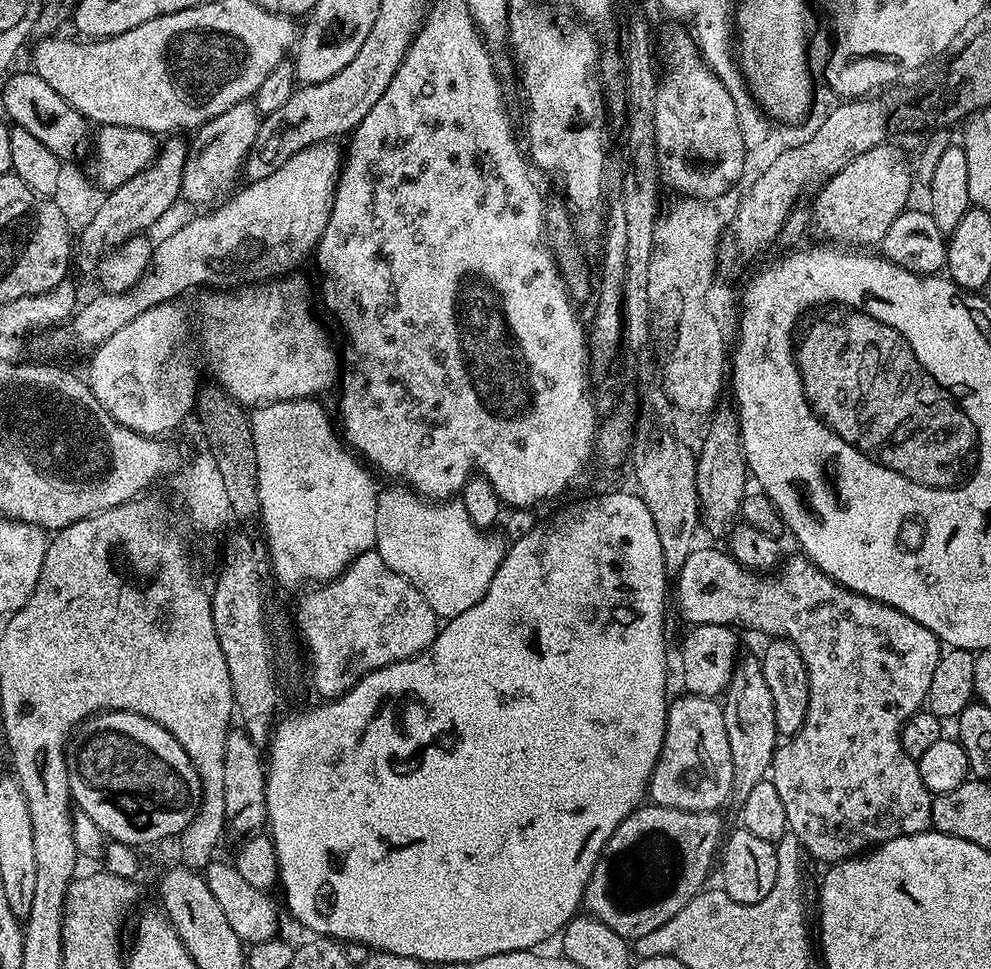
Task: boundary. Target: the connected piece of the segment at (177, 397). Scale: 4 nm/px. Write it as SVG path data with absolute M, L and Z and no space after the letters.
M180 302L158 304L150 306L150 310L142 310L134 322L126 322L122 330L110 334L110 338L106 338L106 342L102 342L91 356L86 373L88 389L94 398L98 398L98 402L102 402L117 424L126 426L131 432L153 438L163 437L168 434L164 432L178 427L196 407L196 344L192 341L188 312Z

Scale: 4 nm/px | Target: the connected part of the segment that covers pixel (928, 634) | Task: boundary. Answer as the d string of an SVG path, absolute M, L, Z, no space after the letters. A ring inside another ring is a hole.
M707 546L695 550L686 558L681 572L674 579L674 600L676 596L677 608L675 611L678 613L679 619L688 626L693 624L741 626L740 624L745 624L746 627L753 628L756 632L765 632L765 637L783 638L790 641L798 650L798 654L802 654L802 662L806 662L806 674L810 678L808 713L795 736L775 749L770 769L770 779L774 782L774 790L778 790L778 794L782 798L782 807L786 809L788 830L800 839L804 852L811 859L813 856L816 860L825 860L825 865L831 866L838 860L846 860L849 856L859 856L873 846L885 844L887 840L929 831L932 828L933 793L929 792L927 786L922 782L922 774L918 770L916 761L910 758L910 754L906 754L906 750L902 750L900 731L914 713L925 707L930 690L930 678L934 678L934 670L938 666L938 658L942 651L940 639L930 630L926 630L926 626L914 622L914 618L902 614L902 610L842 586L837 580L827 576L813 560L809 560L803 554L795 554L796 556L790 557L788 561L785 559L771 574L761 574L755 570L743 568L727 551L719 552L714 547Z

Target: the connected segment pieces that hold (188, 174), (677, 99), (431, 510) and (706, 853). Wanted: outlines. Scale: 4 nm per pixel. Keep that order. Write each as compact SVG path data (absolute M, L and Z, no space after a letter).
M244 100L195 129L193 136L196 137L191 137L188 145L180 187L185 201L188 199L192 204L215 206L237 187L236 179L241 179L244 162L256 144L261 119L262 114L256 109L255 103Z
M670 26L670 56L662 61L663 70L659 77L659 88L664 91L664 104L660 104L660 120L653 120L656 142L682 142L680 146L656 144L658 166L670 168L670 158L684 158L696 152L702 154L706 166L718 164L718 170L696 170L684 164L684 184L679 191L693 197L714 198L720 196L731 184L740 180L744 172L746 145L738 122L738 110L730 90L712 73L689 29L684 26Z
M401 484L390 486L386 490L381 489L377 498L375 551L386 562L386 566L411 582L439 619L449 620L465 613L483 598L489 588L504 558L503 541L498 536L489 537L492 534L476 527L461 501L430 501L413 492L411 487Z
M651 802L635 808L614 830L594 866L582 901L587 915L610 926L614 934L629 942L669 922L709 883L708 871L711 868L713 871L725 831L720 815L719 811L687 812L681 808L663 808Z

